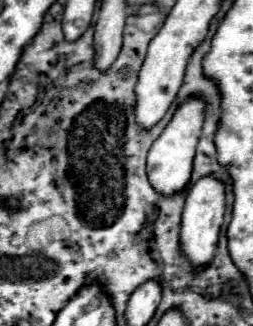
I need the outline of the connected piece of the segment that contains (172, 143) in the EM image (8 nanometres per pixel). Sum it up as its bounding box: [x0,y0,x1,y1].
[147,98,205,194]

